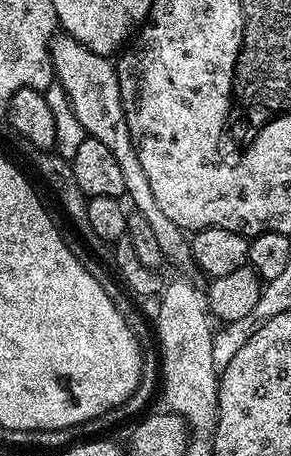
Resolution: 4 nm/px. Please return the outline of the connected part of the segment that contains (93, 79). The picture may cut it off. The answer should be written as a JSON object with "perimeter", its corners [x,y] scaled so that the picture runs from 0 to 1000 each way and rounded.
{"perimeter":[[[237,77],[189,79],[172,94],[172,136],[186,149],[196,184],[237,217],[241,232],[275,274],[289,279],[299,298],[344,305],[351,314],[399,346],[399,357],[423,377],[433,432],[454,441],[457,461],[488,469],[495,480],[519,491],[533,522],[546,526],[546,539],[560,561],[612,581],[653,572],[649,531],[629,511],[605,498],[564,463],[536,447],[522,428],[522,410],[512,408],[509,384],[485,364],[481,344],[467,336],[454,314],[450,287],[440,285],[436,261],[423,243],[423,226],[412,217],[412,191],[405,189],[405,156],[395,136],[375,123],[320,116],[296,99],[278,99],[258,81]]]}

